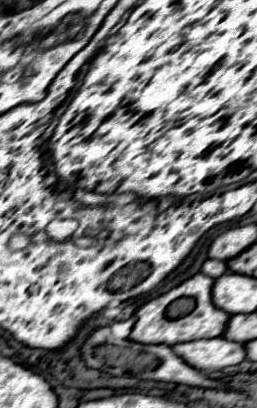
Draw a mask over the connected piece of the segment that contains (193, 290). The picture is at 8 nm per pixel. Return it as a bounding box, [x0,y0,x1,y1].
[130,273,230,345]

